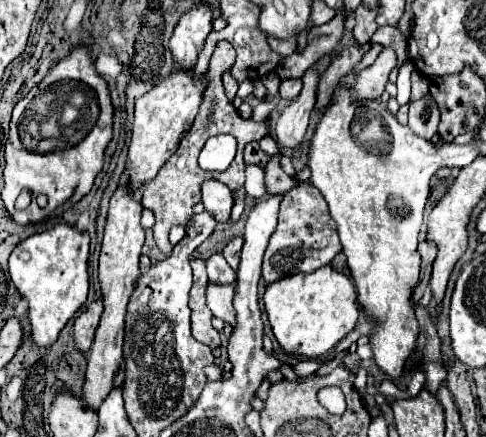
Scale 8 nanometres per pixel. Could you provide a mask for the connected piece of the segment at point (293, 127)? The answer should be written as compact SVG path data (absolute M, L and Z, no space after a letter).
M308 69L302 75L302 91L300 95L284 109L280 119L276 121L274 135L282 149L294 149L300 145L300 141L306 135L310 111L314 109L314 99L318 91L318 69Z

